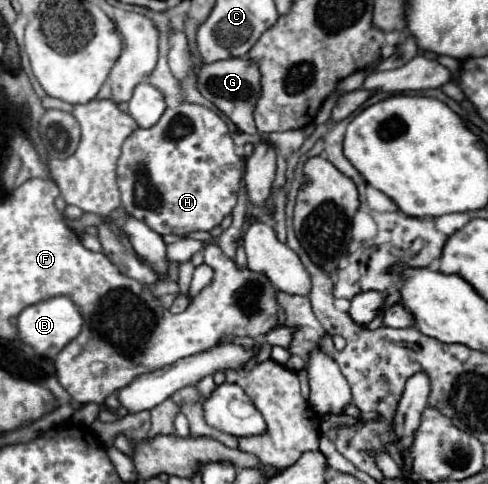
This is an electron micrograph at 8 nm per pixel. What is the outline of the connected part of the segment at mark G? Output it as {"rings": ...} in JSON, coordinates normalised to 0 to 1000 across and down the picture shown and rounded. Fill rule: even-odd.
{"rings":[[[496,118],[439,126],[439,130],[414,134],[402,159],[406,159],[406,188],[414,192],[418,205],[439,213],[492,271],[512,275],[512,279],[525,275],[516,229],[520,229],[520,209],[529,200],[533,159],[529,159],[529,134],[520,134],[520,126],[496,122]]]}

